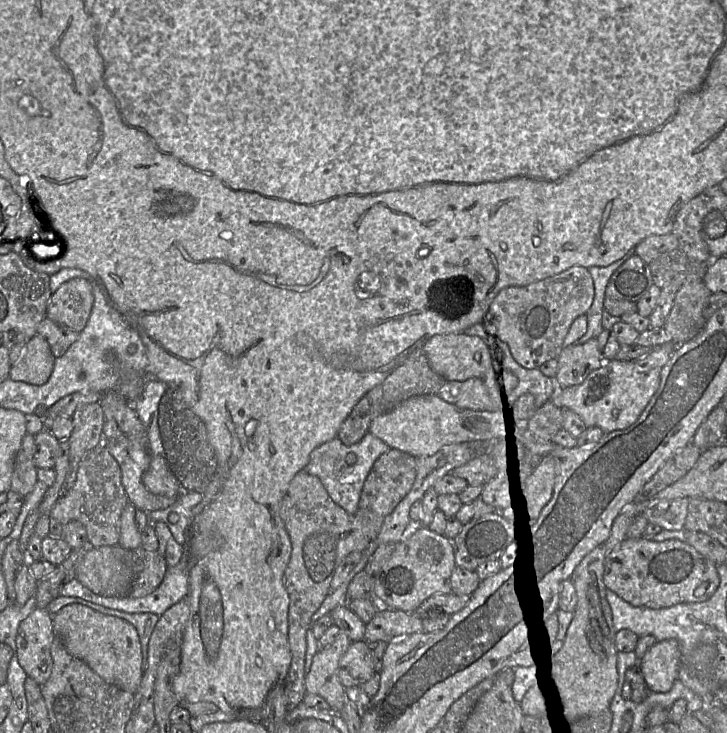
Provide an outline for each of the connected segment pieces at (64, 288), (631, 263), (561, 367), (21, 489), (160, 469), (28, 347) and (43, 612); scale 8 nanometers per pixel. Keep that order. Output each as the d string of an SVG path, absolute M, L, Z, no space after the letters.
M81 277L72 278L52 293L47 306L47 317L80 333L86 326L93 302L91 283Z
M634 254L609 279L606 297L636 303L653 284L649 265Z
M597 338L563 347L557 359L558 373L555 381L558 389L583 383L592 371L601 368L606 362Z
M26 433L15 459L10 490L15 490L24 496L34 490L38 482L37 467L34 462L35 451L35 435Z
M151 455L148 468L142 476L146 489L161 496L179 496L182 486L169 468L164 456Z
M36 334L27 340L20 358L11 366L8 378L31 385L44 384L50 378L55 359L47 340Z
M35 608L19 625L16 647L19 664L39 685L51 676L51 645L56 637L53 615L48 609Z

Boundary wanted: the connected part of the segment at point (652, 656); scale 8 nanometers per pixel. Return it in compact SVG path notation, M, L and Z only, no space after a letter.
M677 640L657 641L639 660L638 666L651 692L669 691L678 679L681 666Z

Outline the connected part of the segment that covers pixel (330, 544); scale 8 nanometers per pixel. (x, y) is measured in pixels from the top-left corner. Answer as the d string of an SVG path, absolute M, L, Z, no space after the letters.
M390 448L374 462L365 479L358 508L356 512L352 514L347 513L331 499L318 477L309 474L305 470L298 472L290 481L280 506L280 517L284 522L292 545L291 556L284 572L284 584L290 599L288 611L288 642L291 652L291 664L283 685L283 690L287 698L287 711L298 706L307 693L305 689L307 632L311 627L313 615L330 592L330 584L337 567L349 553L353 551L364 551L368 545L376 539L385 518L410 491L414 484L415 477L415 458L406 452Z

